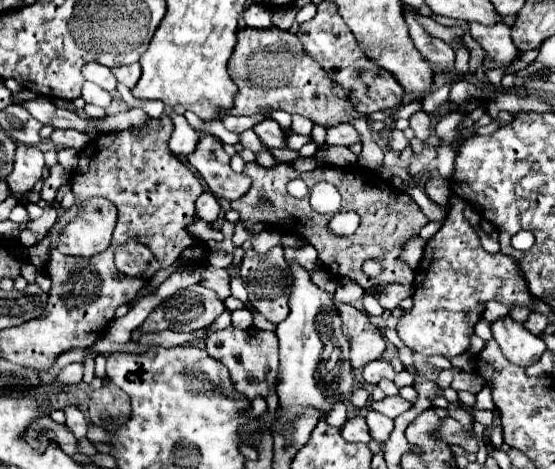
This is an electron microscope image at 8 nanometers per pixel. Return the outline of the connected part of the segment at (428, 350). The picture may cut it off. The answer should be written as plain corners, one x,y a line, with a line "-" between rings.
457,196
451,200
453,206
459,206
459,210
449,210
443,228
427,240
427,250
423,252
423,260
415,270
417,276
411,296
413,308
405,310
395,328
403,344
413,352
423,356
443,356
447,360
461,356
471,348
473,328
481,320
489,300
501,302
507,308
523,306
527,310
533,310
535,302
517,260
501,252
485,252
477,232
463,218
463,208
467,204

